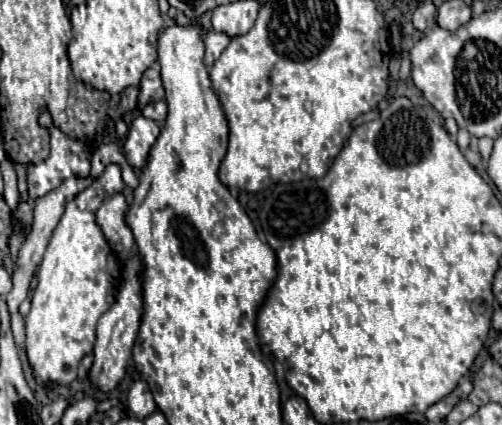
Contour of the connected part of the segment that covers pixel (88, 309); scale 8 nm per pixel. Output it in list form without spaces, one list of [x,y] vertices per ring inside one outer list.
[[[108,164],[84,192],[66,204],[66,212],[52,232],[40,262],[32,308],[24,320],[28,362],[34,368],[34,378],[40,386],[68,386],[76,380],[80,360],[92,354],[96,322],[116,300],[120,270],[116,262],[110,262],[112,250],[96,222],[96,210],[108,196],[122,192],[124,186],[120,166]]]

